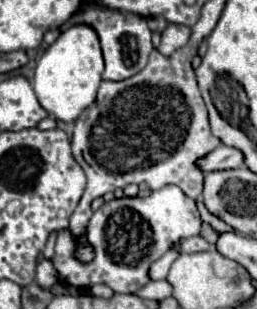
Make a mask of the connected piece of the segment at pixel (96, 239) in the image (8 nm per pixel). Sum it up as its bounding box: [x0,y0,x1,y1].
[53,185,201,293]

